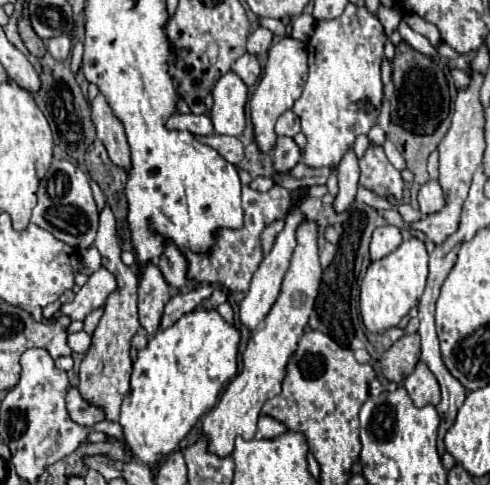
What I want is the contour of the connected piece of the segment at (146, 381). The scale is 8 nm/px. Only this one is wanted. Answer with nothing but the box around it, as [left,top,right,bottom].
[120,310,240,466]

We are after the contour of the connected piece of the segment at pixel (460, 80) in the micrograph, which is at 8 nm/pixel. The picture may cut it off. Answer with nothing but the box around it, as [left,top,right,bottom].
[446,64,470,88]

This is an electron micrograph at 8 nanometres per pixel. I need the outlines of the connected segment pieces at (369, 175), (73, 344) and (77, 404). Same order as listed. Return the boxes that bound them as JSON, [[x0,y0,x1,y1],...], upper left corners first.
[[360,144,404,200],[68,332,90,354],[66,388,104,428]]

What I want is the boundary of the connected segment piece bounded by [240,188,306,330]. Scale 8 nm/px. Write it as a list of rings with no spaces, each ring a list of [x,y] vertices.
[[[298,188],[298,190],[292,192],[292,202],[290,202],[290,210],[288,210],[288,214],[286,214],[286,218],[284,218],[284,228],[282,228],[282,232],[276,236],[276,242],[274,242],[272,252],[262,260],[260,268],[254,272],[250,290],[246,292],[244,300],[240,302],[240,320],[242,320],[242,324],[246,324],[250,330],[256,330],[256,326],[258,326],[258,324],[262,322],[262,318],[270,312],[272,304],[276,302],[276,298],[278,298],[278,294],[280,294],[282,278],[284,278],[284,274],[286,274],[286,270],[288,270],[288,266],[290,266],[292,250],[296,248],[296,228],[306,220],[304,212],[300,210],[300,204],[302,204],[302,200],[304,200],[304,196],[306,196],[304,190],[306,190],[306,188]]]

